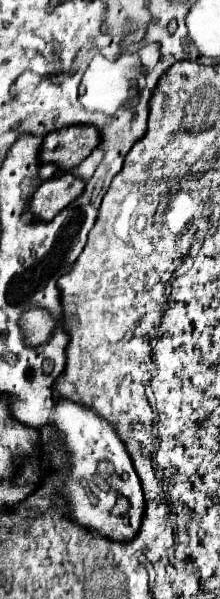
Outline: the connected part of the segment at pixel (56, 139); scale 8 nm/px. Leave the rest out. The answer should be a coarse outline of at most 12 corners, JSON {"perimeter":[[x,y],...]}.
{"perimeter":[[88,125],[44,135],[38,161],[74,169],[98,145]]}

